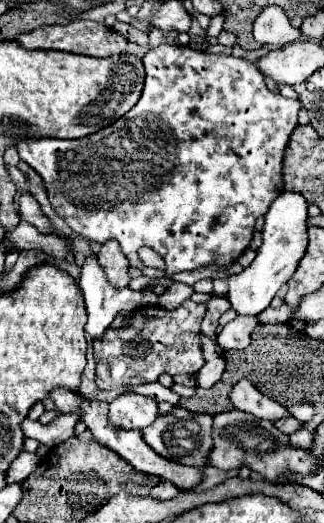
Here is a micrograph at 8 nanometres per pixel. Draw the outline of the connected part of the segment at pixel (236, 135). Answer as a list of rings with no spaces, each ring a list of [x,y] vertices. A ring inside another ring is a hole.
[[[161,44],[143,56],[143,66],[145,66],[143,94],[141,94],[139,102],[123,118],[119,118],[111,126],[107,126],[91,136],[85,136],[79,140],[57,140],[57,138],[21,140],[17,144],[19,156],[43,178],[51,206],[67,222],[67,226],[71,226],[71,230],[75,234],[79,234],[81,238],[95,242],[95,244],[105,244],[107,240],[117,240],[121,246],[121,252],[127,256],[129,264],[133,268],[139,268],[143,272],[143,276],[147,276],[151,280],[159,280],[159,278],[169,278],[177,272],[197,270],[197,268],[205,268],[205,266],[227,268],[243,254],[243,250],[249,248],[249,242],[253,238],[255,220],[259,216],[263,216],[269,210],[271,202],[283,192],[283,178],[281,178],[283,154],[285,154],[285,146],[289,142],[291,132],[297,128],[297,112],[301,108],[301,102],[287,100],[287,98],[271,92],[265,86],[263,74],[251,62],[235,58],[235,56],[227,56],[227,54],[207,54],[207,52],[197,52],[197,50],[191,50],[185,46],[177,46],[177,44]],[[141,246],[151,246],[157,254],[161,254],[165,260],[165,268],[157,270],[157,268],[143,266],[143,262],[137,256],[137,250]]]

